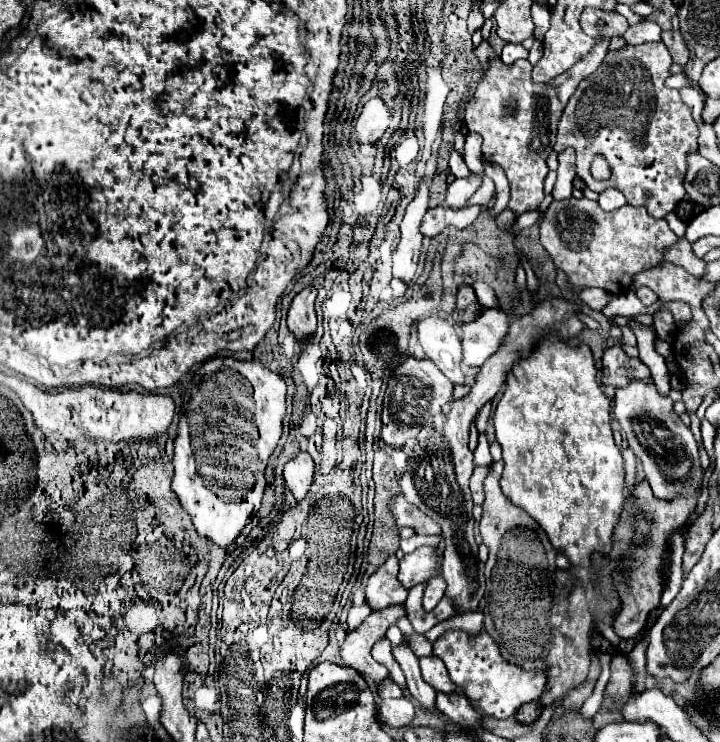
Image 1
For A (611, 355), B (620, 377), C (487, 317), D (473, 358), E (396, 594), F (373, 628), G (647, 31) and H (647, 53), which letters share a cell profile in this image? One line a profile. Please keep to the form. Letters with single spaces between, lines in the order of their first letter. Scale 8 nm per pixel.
A B
C D
E
F
G
H

